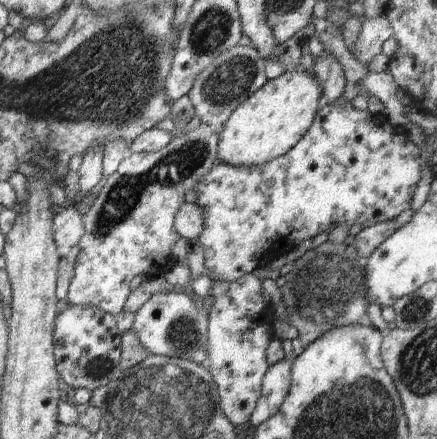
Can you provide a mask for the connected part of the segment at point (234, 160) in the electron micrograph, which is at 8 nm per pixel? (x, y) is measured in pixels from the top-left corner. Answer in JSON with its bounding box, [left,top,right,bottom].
[218,68,322,166]

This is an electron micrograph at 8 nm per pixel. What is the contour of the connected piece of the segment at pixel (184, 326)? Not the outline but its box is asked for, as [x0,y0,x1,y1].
[133,287,208,366]

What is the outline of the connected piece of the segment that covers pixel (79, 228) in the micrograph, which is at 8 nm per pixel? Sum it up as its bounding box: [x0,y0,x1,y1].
[52,204,84,248]

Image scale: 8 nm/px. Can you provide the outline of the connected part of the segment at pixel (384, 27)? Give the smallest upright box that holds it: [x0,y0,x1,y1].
[354,15,393,65]

